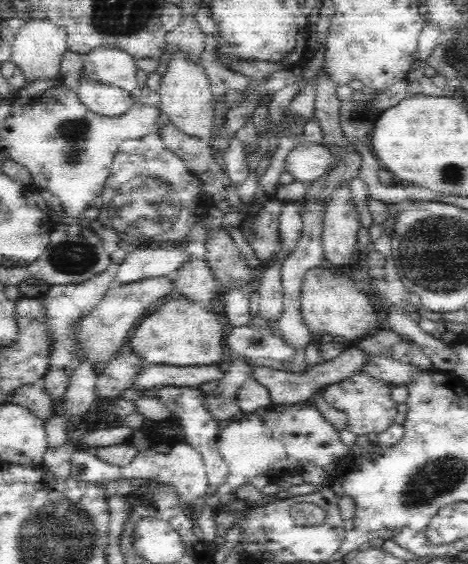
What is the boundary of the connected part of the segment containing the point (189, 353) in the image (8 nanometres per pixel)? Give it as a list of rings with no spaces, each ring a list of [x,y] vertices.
[[[173,299],[161,303],[161,307],[149,315],[139,327],[127,347],[139,355],[145,365],[173,365],[173,367],[209,367],[223,359],[223,325],[215,313],[209,313],[203,303],[185,299]]]

